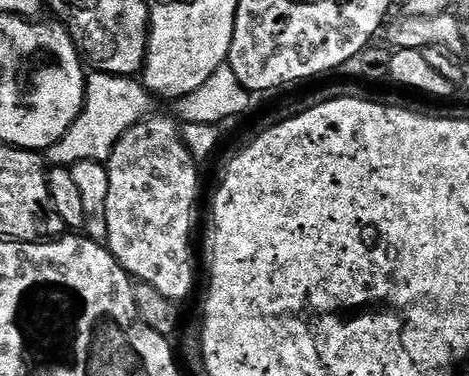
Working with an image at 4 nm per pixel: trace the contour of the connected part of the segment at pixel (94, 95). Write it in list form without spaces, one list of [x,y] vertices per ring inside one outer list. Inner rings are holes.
[[[93,72],[86,81],[84,94],[84,110],[78,119],[68,128],[66,135],[45,150],[45,160],[54,167],[70,167],[79,161],[107,162],[112,148],[145,117],[149,116],[148,109],[154,104],[154,98],[139,80],[131,77],[116,77],[109,73]]]

